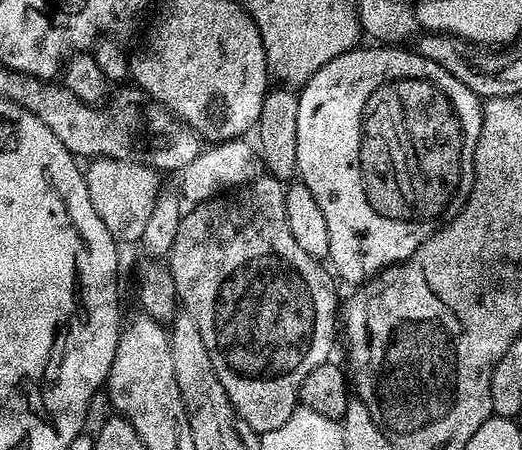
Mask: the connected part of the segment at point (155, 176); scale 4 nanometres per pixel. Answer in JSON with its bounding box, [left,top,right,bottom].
[86,157,162,244]

